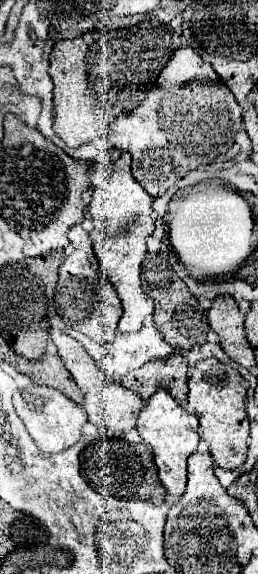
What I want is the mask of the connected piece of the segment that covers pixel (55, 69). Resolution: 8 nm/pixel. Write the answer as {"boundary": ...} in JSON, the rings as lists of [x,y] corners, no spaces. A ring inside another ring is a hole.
{"boundary":[[[137,21],[129,31],[89,31],[71,41],[57,41],[51,51],[49,75],[55,83],[53,131],[67,145],[83,145],[97,137],[99,125],[109,125],[117,115],[137,107],[137,91],[153,85],[157,73],[167,65],[165,41],[169,25]]]}

